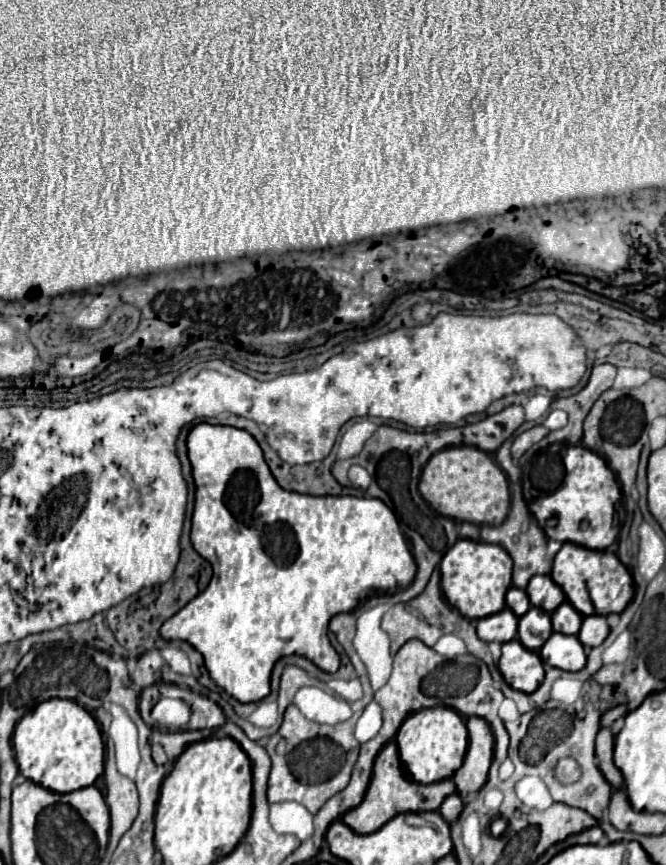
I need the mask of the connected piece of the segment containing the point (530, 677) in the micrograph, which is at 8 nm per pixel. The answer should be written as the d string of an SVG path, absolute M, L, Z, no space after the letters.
M517 639L503 645L503 655L497 665L503 679L521 693L533 693L541 685L545 675L539 653L523 649Z

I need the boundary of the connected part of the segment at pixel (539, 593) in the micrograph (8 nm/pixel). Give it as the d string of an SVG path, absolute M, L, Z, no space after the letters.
M535 575L525 591L529 595L531 605L547 613L555 611L565 601L565 593L559 589L559 585L555 585L549 575Z

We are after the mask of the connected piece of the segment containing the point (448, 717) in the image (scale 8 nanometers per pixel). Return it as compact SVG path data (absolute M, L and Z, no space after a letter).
M429 707L411 713L395 737L399 745L399 757L405 763L409 775L417 783L435 783L449 779L463 763L467 751L467 727L463 717L449 707Z

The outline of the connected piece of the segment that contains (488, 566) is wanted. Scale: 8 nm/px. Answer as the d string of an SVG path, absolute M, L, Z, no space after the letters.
M459 539L441 561L443 595L467 619L483 619L505 609L505 593L511 587L511 557L501 545Z

